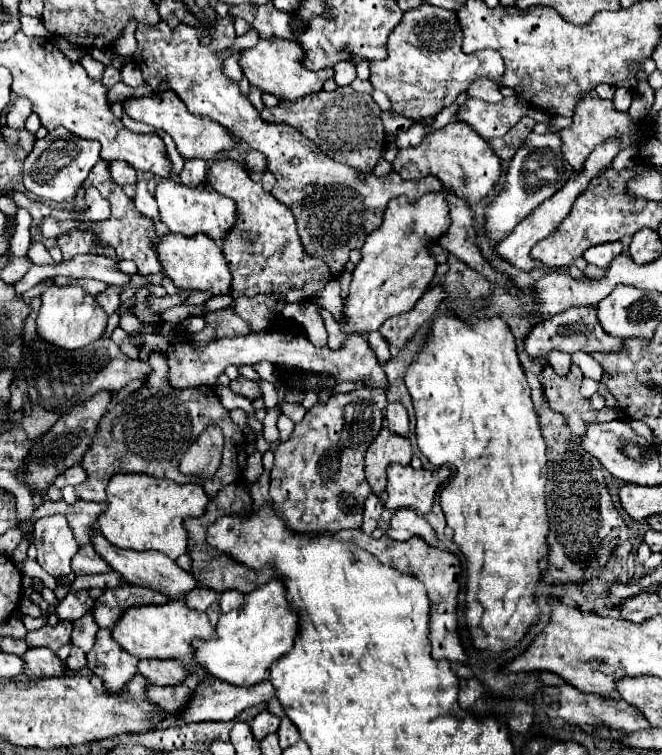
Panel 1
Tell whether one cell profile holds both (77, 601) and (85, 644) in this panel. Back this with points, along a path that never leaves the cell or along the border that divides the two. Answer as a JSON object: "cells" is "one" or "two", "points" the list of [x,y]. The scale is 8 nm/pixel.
{"cells":"two","points":[[73,623],[91,611]]}

